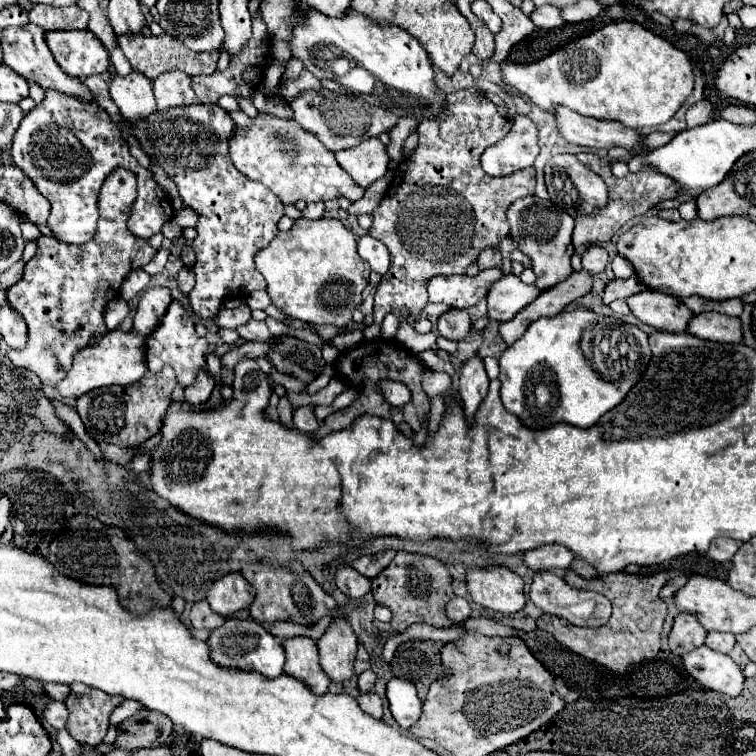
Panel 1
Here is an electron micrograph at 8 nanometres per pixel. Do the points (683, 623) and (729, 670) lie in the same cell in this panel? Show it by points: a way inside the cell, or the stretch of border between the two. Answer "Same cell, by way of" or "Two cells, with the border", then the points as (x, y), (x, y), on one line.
Two cells, with the border (680, 658), (684, 654), (687, 654), (688, 652), (691, 652), (692, 650), (695, 650), (696, 648), (699, 648), (700, 646), (704, 645)

